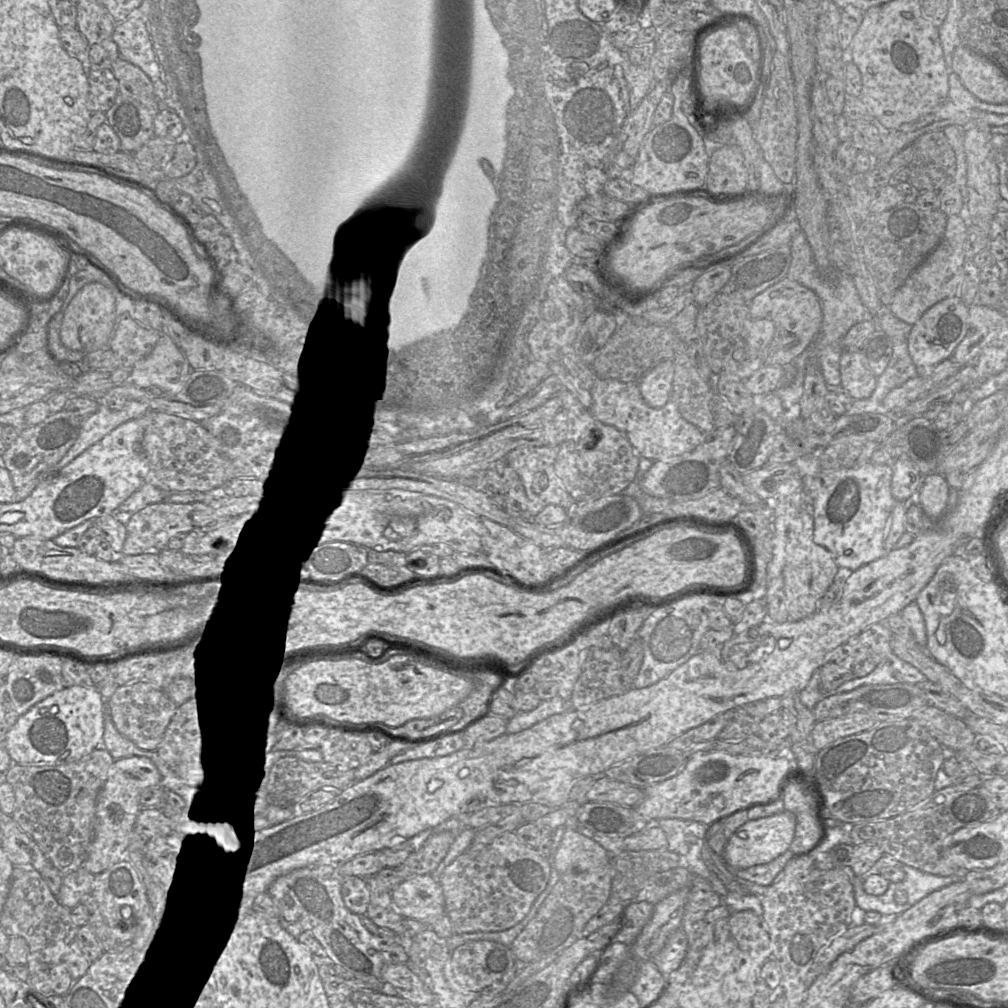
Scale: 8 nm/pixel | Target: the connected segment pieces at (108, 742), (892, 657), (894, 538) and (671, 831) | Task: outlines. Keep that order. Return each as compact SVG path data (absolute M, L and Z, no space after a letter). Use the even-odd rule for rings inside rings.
M107 702L102 747L105 748L115 760L130 756L139 756L150 758L156 765L156 760L161 759L156 750L149 751L140 749L132 741L117 731L116 727L108 716Z
M891 652L868 675L849 680L840 685L834 692L849 692L863 685L917 684L925 679L925 675L920 670Z
M871 461L850 469L821 470L819 488L812 503L814 518L814 541L826 548L838 567L855 571L865 564L887 555L894 549L905 530L906 512L909 502L895 499L891 493L892 467Z
M660 819L654 824L658 825L665 833L668 839L668 850L677 854L685 855L691 848L692 843L687 843L685 836L694 834L698 839L706 839L709 826L707 824L683 819Z

